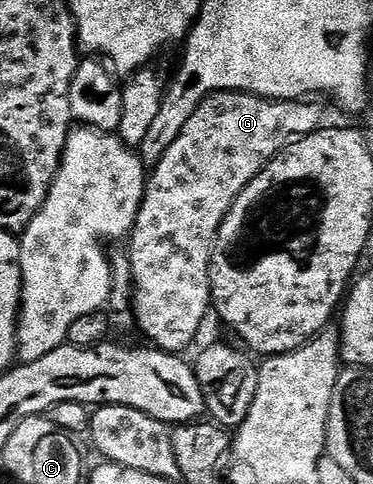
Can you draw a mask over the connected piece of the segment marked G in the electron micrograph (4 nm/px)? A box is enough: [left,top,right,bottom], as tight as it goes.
[129,90,324,355]

